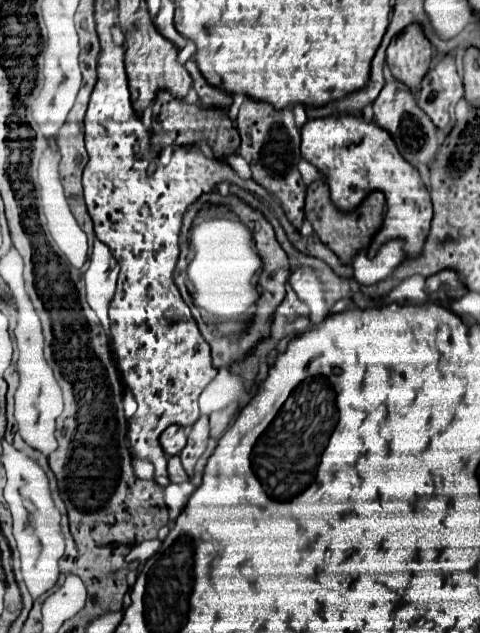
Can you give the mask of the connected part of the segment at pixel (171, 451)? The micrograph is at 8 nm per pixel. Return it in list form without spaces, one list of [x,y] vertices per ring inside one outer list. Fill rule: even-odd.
[[[168,426],[162,436],[160,436],[160,444],[166,452],[166,456],[176,456],[184,450],[186,446],[186,434],[184,434],[184,428],[182,426]]]

